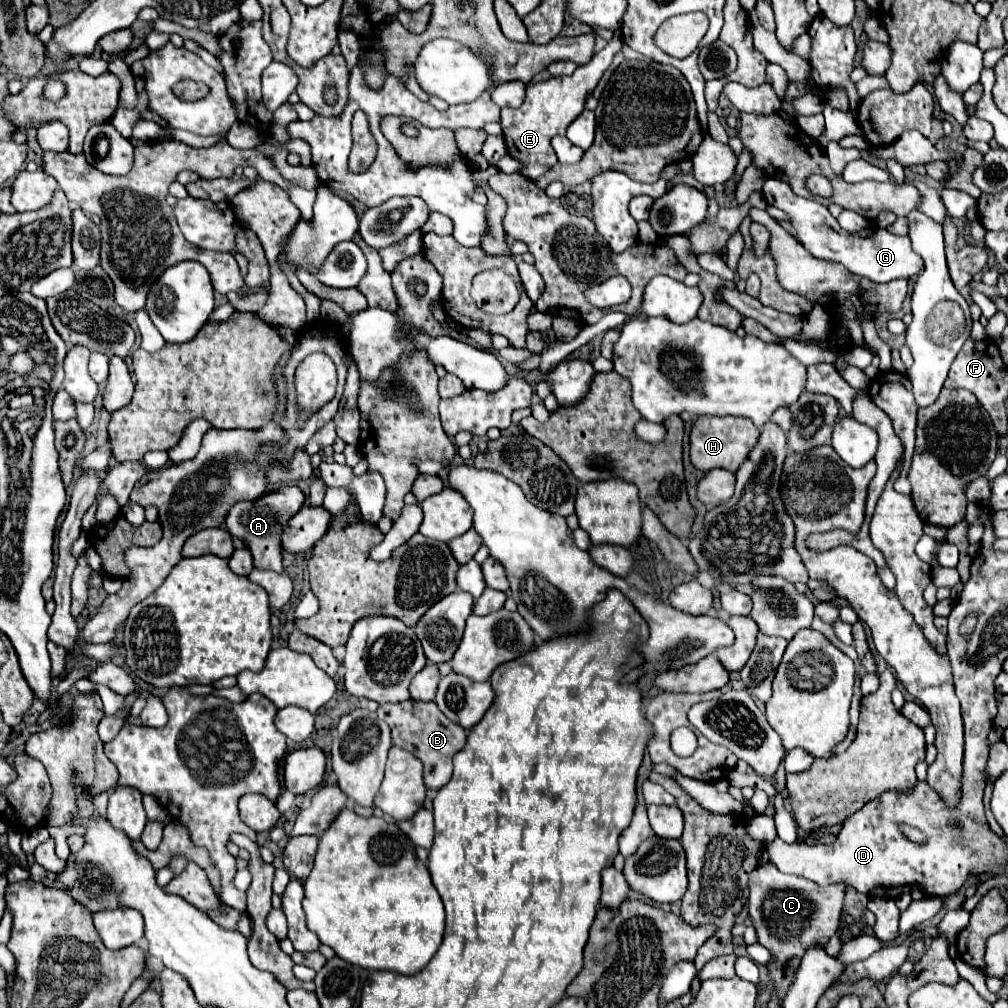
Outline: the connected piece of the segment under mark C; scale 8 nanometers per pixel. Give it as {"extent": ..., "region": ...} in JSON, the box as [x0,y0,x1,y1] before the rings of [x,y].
{"extent":[749,865,845,1003],"region":[[[763,865],[755,869],[749,877],[749,917],[757,931],[757,941],[769,949],[775,957],[767,963],[769,979],[773,981],[773,991],[783,1003],[785,993],[789,991],[795,971],[801,963],[805,951],[813,945],[825,947],[831,935],[839,927],[839,913],[843,907],[845,885],[821,887],[809,879],[785,875],[775,865]]]}

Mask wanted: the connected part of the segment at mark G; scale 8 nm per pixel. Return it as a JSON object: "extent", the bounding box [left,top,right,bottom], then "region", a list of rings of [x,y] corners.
{"extent":[763,177,923,283],"region":[[[769,177],[763,185],[763,197],[769,205],[783,209],[791,215],[791,225],[797,233],[797,241],[809,249],[809,253],[817,259],[827,259],[845,265],[851,273],[867,277],[875,283],[889,283],[893,279],[911,279],[919,275],[923,259],[911,249],[909,237],[893,235],[887,229],[871,229],[869,235],[847,233],[839,227],[837,219],[831,217],[825,205],[815,199],[805,199],[793,193],[793,189],[783,179]]]}

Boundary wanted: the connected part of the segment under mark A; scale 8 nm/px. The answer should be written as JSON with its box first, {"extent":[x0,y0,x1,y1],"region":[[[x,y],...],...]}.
{"extent":[225,485,305,573],"region":[[[285,485],[273,493],[267,493],[259,497],[257,501],[241,501],[231,507],[225,519],[225,527],[233,537],[239,537],[245,547],[253,555],[255,569],[269,569],[275,573],[283,573],[281,565],[281,529],[285,529],[289,517],[297,513],[305,503],[305,495],[295,485]]]}

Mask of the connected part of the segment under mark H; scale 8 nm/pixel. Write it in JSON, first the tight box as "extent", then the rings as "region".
{"extent":[691,415,759,473],"region":[[[699,415],[691,427],[691,463],[703,473],[715,467],[723,467],[735,473],[741,461],[745,461],[745,457],[749,455],[749,449],[757,443],[757,437],[759,429],[749,419]]]}

